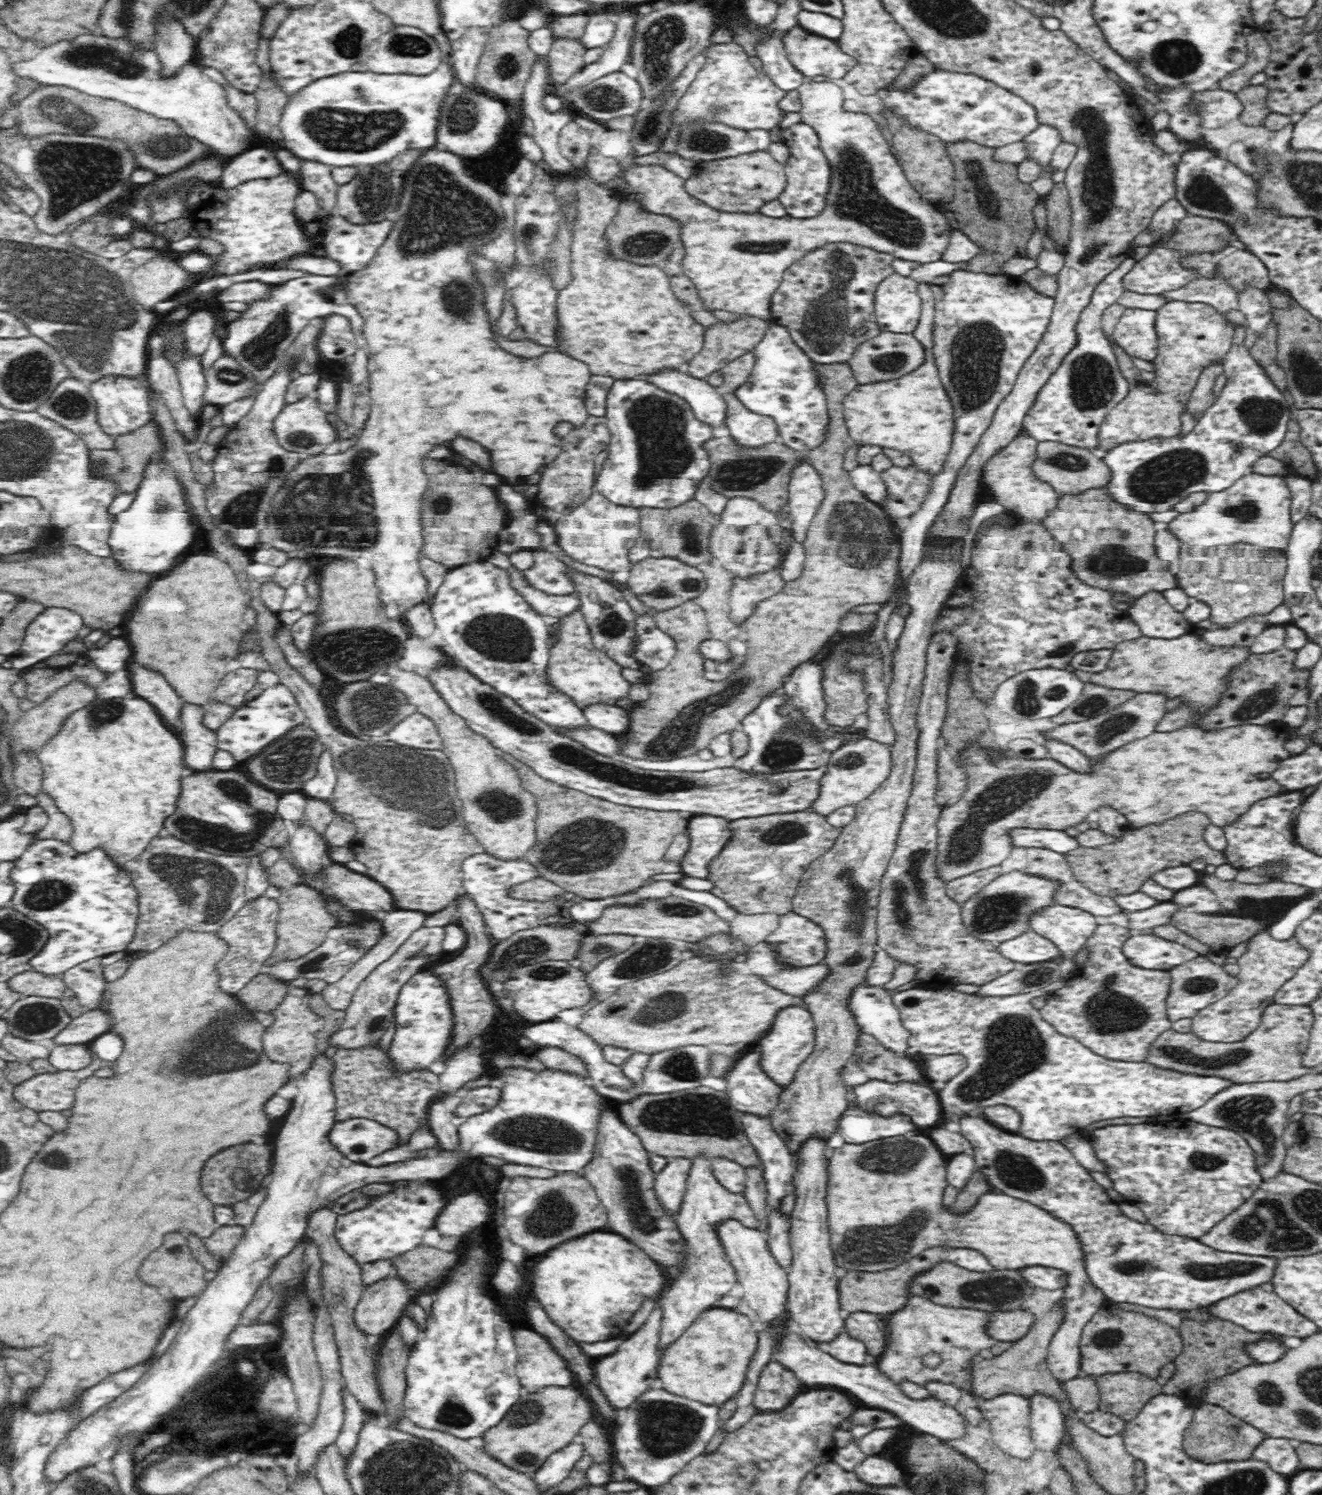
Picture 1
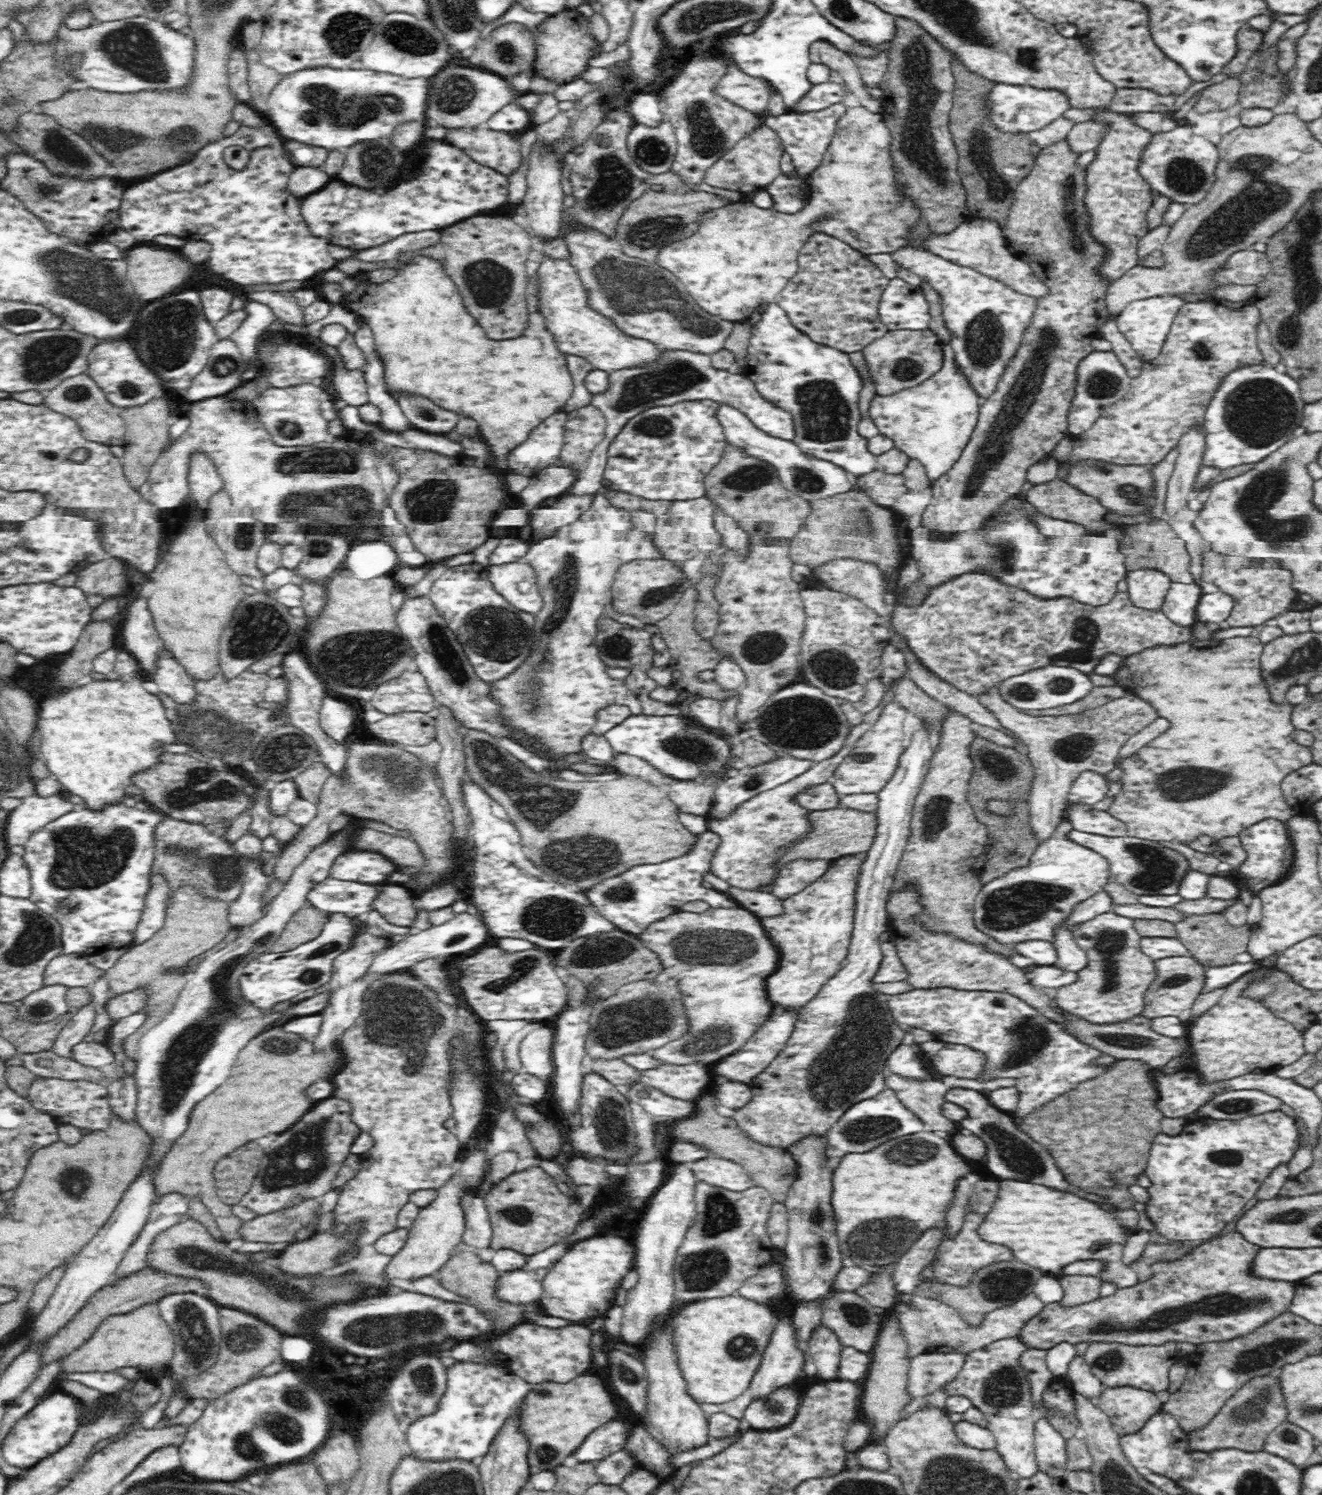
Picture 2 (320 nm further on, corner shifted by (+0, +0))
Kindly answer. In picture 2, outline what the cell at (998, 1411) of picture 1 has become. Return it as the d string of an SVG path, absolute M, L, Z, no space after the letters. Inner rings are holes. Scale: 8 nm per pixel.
M1020 1336L994 1341L984 1348L969 1352L965 1356L965 1363L957 1377L945 1386L949 1395L965 1396L971 1400L974 1407L984 1413L987 1418L987 1429L995 1436L996 1450L1003 1458L1008 1470L1018 1474L1020 1479L1032 1478L1038 1471L1035 1455L1034 1408L1031 1403L1031 1386L1026 1371L1021 1365L1022 1353L1029 1346L1024 1344Z

